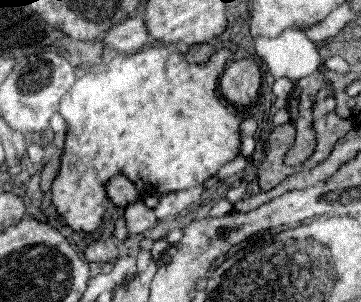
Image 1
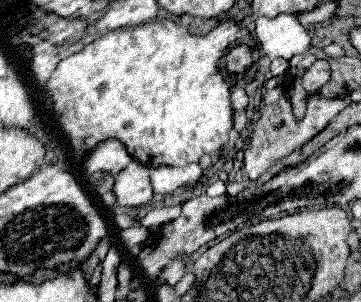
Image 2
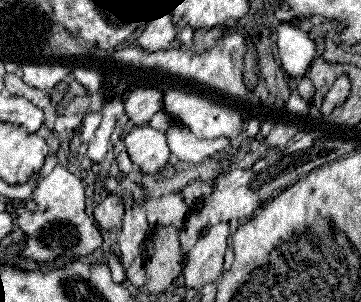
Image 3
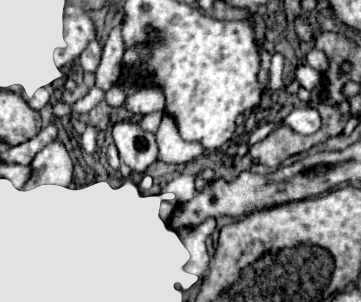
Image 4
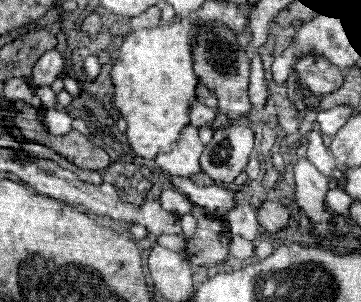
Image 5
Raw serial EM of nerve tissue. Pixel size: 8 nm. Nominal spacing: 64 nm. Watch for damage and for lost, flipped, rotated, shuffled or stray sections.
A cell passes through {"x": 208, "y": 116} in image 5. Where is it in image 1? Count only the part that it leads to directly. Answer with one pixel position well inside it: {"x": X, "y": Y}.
{"x": 120, "y": 191}

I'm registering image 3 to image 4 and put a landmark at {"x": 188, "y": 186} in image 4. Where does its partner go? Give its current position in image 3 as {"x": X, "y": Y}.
{"x": 205, "y": 184}

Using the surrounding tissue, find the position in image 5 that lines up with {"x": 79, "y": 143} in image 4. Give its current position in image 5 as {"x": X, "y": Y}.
{"x": 285, "y": 165}

